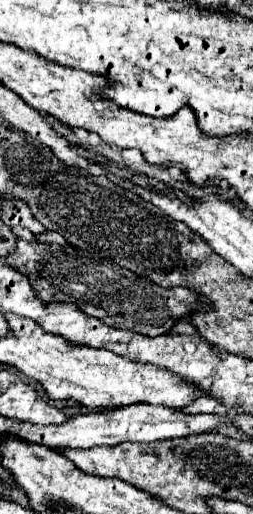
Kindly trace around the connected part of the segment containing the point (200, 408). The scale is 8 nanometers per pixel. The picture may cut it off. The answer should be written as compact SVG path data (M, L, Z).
M201 397L194 401L194 405L188 405L186 409L182 409L188 414L214 414L229 416L230 409L224 407L222 403L218 403L215 399L209 397Z

